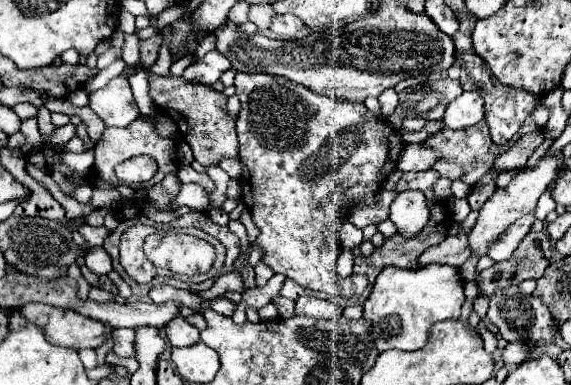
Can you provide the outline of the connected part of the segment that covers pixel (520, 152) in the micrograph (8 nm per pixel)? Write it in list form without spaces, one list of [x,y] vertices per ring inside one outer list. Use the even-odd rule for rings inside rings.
[[[535,131],[535,133],[527,133],[523,137],[517,139],[515,145],[509,147],[509,151],[505,151],[503,155],[499,155],[499,159],[495,161],[497,167],[509,171],[509,169],[523,169],[527,159],[531,157],[531,153],[545,141],[543,133],[541,131]]]

